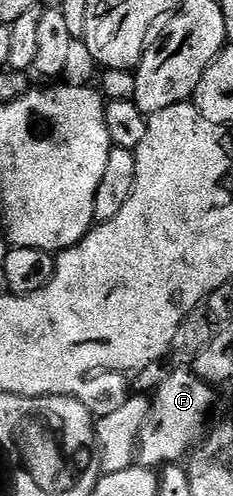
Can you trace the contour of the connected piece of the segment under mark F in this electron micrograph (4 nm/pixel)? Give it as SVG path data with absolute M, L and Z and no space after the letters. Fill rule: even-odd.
M172 370L168 374L154 392L151 412L143 422L143 428L139 430L138 466L159 469L164 465L175 465L182 460L179 459L182 455L190 456L196 450L195 442L204 438L208 430L207 418L210 417L211 406L215 403L215 395L211 391L214 391L212 384L190 370Z

